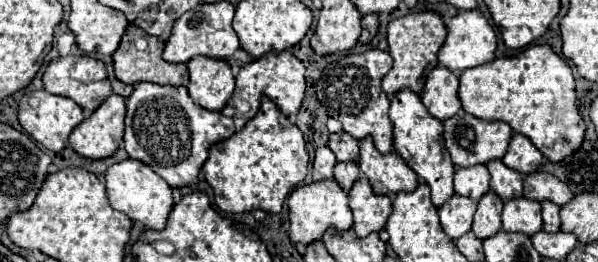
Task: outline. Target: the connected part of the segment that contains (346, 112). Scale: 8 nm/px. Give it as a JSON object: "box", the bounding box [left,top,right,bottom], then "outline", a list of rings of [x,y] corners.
{"box":[316,48,394,152],"outline":[[[370,48],[358,54],[342,54],[336,62],[328,64],[322,70],[322,76],[316,82],[316,98],[326,106],[332,118],[342,122],[342,130],[354,136],[356,140],[372,136],[380,152],[390,152],[394,138],[394,128],[388,118],[390,100],[380,86],[390,66],[392,56],[380,48]]]}

